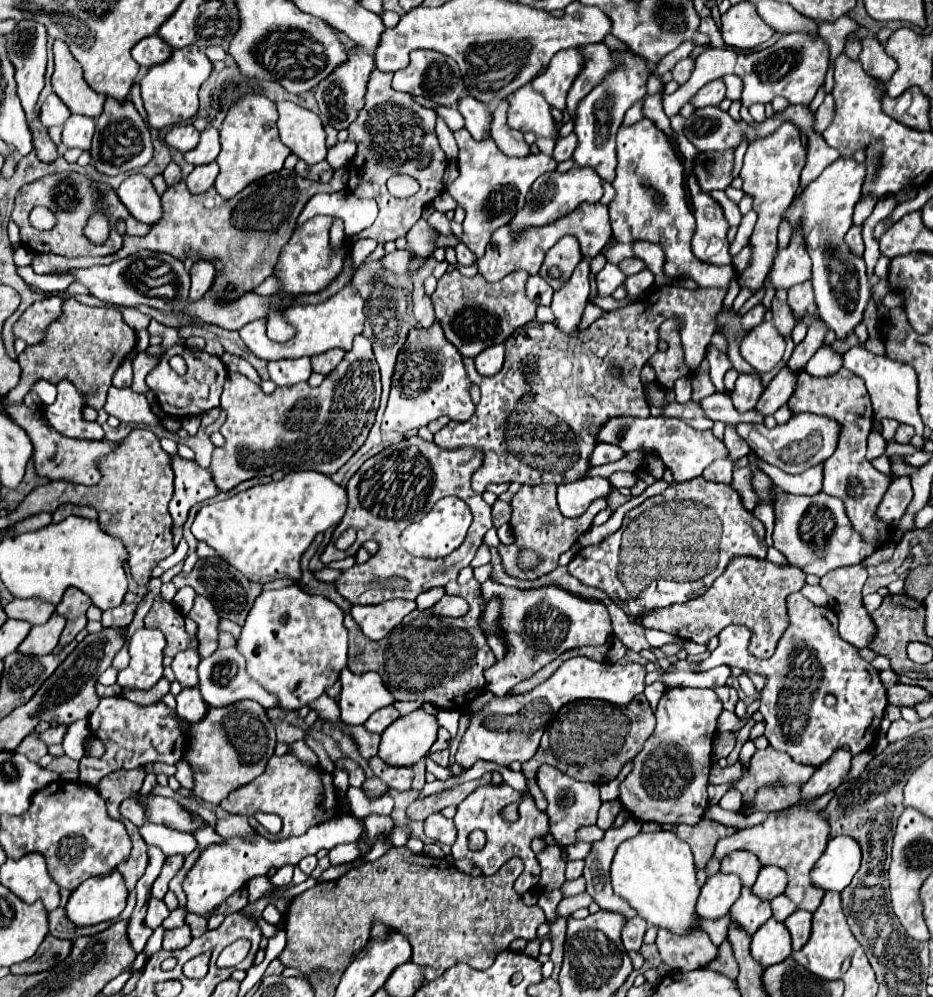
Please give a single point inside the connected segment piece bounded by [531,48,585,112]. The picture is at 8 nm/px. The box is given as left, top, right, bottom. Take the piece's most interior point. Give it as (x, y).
(554, 83)

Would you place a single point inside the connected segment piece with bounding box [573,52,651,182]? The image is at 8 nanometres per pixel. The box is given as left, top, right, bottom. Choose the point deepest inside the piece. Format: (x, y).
(599, 116)

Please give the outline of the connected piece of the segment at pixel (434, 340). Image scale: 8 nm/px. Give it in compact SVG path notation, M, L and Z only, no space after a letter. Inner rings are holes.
M435 322L429 330L415 328L409 332L409 338L397 358L381 430L417 430L439 416L449 416L455 422L467 422L475 410L469 394L471 386L473 384L465 372L461 354L453 344L447 342L441 326Z

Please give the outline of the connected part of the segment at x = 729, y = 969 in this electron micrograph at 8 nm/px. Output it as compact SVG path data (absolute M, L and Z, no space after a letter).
M727 940L719 946L719 958L713 960L713 962L709 964L709 968L711 968L711 970L717 970L719 974L729 976L731 980L737 978L737 970L739 970L739 966L737 966L737 960L735 960L735 956L733 956L731 946L729 946Z

